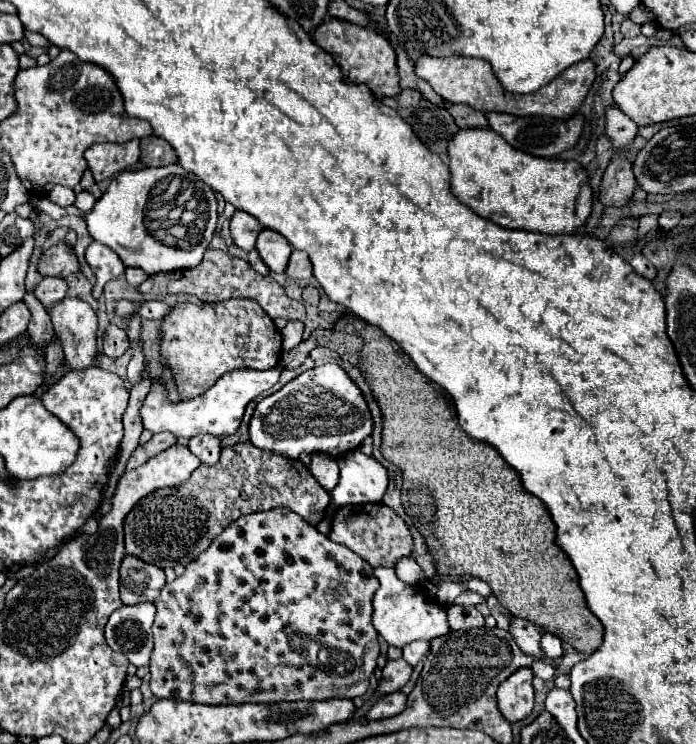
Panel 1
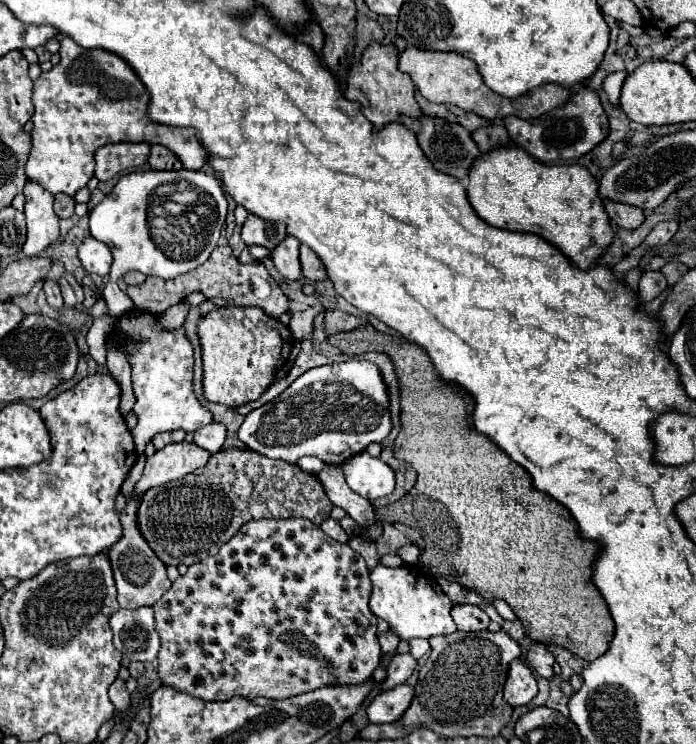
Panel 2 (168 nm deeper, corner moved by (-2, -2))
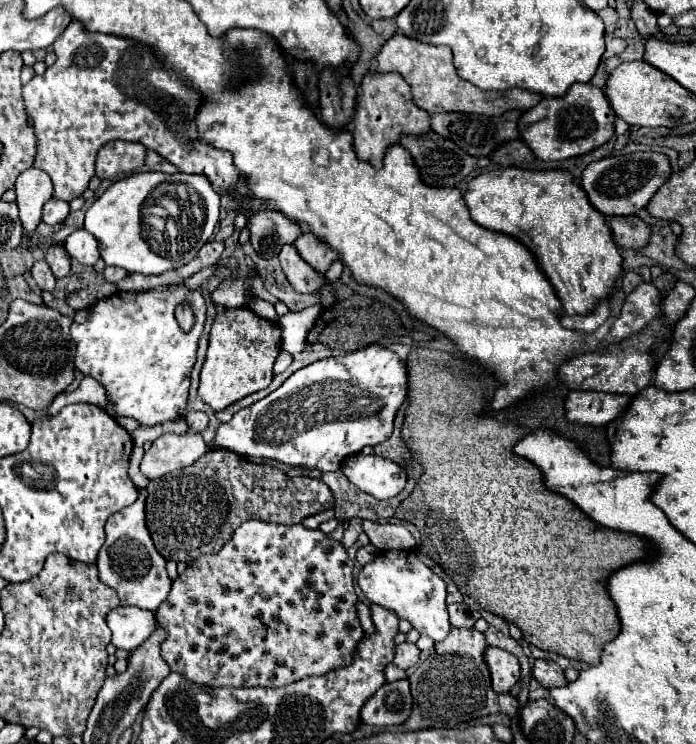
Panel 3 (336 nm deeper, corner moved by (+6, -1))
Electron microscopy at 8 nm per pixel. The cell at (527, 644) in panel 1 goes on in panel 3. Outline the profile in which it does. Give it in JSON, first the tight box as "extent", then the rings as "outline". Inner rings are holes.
{"extent":[532,660,568,688],"outline":[[[536,660],[532,674],[536,676],[536,680],[544,686],[544,688],[552,688],[552,686],[566,686],[568,680],[564,676],[564,670],[552,662],[552,660]]]}

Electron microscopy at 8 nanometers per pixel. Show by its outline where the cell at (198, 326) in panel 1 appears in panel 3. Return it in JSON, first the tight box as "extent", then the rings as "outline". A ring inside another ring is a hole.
{"extent":[200,308,280,412],"outline":[[[248,308],[224,310],[216,316],[210,330],[210,344],[206,362],[200,372],[200,398],[214,410],[220,412],[240,398],[266,388],[272,382],[272,366],[280,352],[280,326],[260,318]]]}

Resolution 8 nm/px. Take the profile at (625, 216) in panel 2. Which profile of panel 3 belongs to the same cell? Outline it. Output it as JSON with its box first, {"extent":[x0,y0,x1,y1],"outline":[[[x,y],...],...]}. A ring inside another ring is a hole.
{"extent":[608,216,650,250],"outline":[[[616,216],[608,220],[612,236],[620,248],[640,250],[650,240],[650,226],[638,216]]]}

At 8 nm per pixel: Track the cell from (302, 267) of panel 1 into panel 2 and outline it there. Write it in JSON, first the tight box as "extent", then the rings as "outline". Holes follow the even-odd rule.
{"extent":[300,245,326,281],"outline":[[[300,245],[300,265],[302,265],[302,275],[310,281],[324,281],[326,269],[320,263],[320,259],[316,257],[316,253],[312,249],[308,249],[306,245]]]}

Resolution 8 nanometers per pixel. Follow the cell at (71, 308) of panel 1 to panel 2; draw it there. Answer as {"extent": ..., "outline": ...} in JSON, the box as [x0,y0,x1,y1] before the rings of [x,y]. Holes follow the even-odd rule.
{"extent":[60,281,84,309],"outline":[[[66,281],[60,283],[62,289],[62,297],[64,297],[64,307],[66,309],[74,309],[76,305],[80,305],[84,301],[84,293],[82,293],[82,285],[76,281]]]}

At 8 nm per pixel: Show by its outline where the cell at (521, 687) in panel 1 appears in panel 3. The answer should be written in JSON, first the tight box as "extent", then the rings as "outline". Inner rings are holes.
{"extent":[484,646,520,694],"outline":[[[488,646],[484,650],[484,662],[488,664],[494,692],[498,692],[498,694],[510,692],[510,688],[520,680],[518,658],[514,654],[510,654],[508,650]]]}

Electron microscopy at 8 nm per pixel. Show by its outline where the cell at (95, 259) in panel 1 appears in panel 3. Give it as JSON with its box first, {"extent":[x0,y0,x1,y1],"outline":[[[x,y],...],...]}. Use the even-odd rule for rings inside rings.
{"extent":[64,228,100,266],"outline":[[[84,228],[74,230],[74,232],[64,240],[64,248],[66,248],[66,252],[70,254],[70,258],[76,258],[76,260],[78,260],[80,264],[84,264],[84,266],[94,266],[96,260],[100,258],[96,238],[94,238],[90,232],[86,232]]]}

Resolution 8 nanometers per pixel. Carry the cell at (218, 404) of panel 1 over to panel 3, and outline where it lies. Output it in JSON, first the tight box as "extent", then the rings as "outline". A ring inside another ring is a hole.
{"extent":[72,282,206,426],"outline":[[[184,282],[174,284],[172,288],[154,288],[148,292],[116,292],[108,298],[96,300],[88,308],[88,318],[84,324],[72,324],[72,338],[78,346],[76,354],[76,370],[84,376],[96,378],[104,388],[106,396],[112,402],[114,416],[134,418],[142,426],[154,426],[180,416],[188,402],[188,386],[190,386],[190,370],[196,362],[198,340],[202,336],[206,324],[206,302],[202,296],[202,288],[190,290]],[[180,302],[190,302],[196,314],[196,326],[184,334],[174,318],[174,306]]]}

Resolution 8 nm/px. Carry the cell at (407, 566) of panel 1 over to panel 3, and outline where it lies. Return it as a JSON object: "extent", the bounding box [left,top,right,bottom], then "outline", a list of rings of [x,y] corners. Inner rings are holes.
{"extent":[356,544,376,566],"outline":[[[366,544],[366,546],[362,546],[362,548],[358,548],[358,552],[356,552],[356,560],[364,566],[364,564],[368,564],[370,560],[374,560],[376,558],[376,548],[372,548],[372,544]]]}

